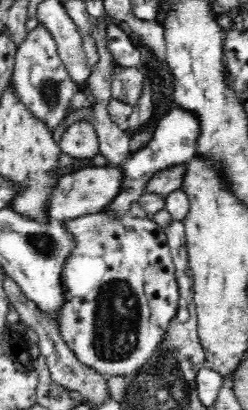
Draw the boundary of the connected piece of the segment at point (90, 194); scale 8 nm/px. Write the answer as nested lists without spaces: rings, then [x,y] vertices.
[[[93,167],[85,168],[74,174],[66,174],[57,180],[56,187],[46,202],[46,215],[50,220],[70,222],[80,216],[100,213],[114,196],[118,194],[120,183],[123,182],[121,168]]]

